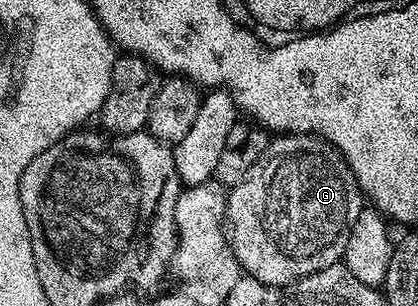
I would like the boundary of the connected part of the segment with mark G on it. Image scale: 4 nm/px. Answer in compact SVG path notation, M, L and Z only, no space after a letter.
M310 133L278 135L252 171L229 190L226 199L228 240L245 276L265 285L291 285L309 273L324 271L324 267L343 260L349 233L363 206L364 194L335 145Z

